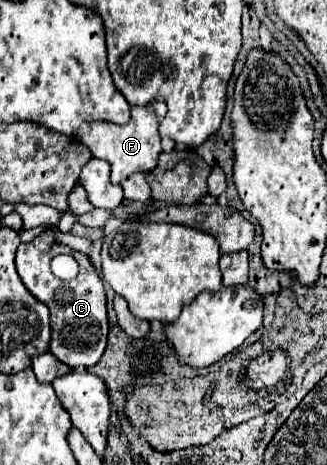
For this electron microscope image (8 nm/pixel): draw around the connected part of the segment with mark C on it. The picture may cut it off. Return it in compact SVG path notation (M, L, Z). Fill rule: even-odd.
M44 230L40 236L36 236L32 242L24 242L18 246L16 252L16 268L24 282L24 286L30 290L34 298L38 298L42 304L50 308L50 326L52 326L52 342L50 352L70 368L90 368L94 366L104 348L106 348L106 334L108 334L108 318L106 318L106 296L104 296L104 284L96 274L96 268L84 256L82 252L76 252L68 246L54 244L54 234L50 230ZM58 254L70 254L78 266L80 272L74 280L64 282L56 278L50 270L50 260Z

